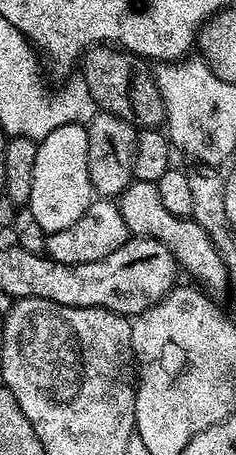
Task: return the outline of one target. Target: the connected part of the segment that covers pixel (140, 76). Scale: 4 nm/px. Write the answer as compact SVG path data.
M97 44L81 56L80 74L86 78L87 86L96 101L100 111L108 112L112 116L121 117L127 123L140 129L156 129L165 122L164 102L161 91L157 87L155 74L145 59L128 54L121 48L107 44Z

